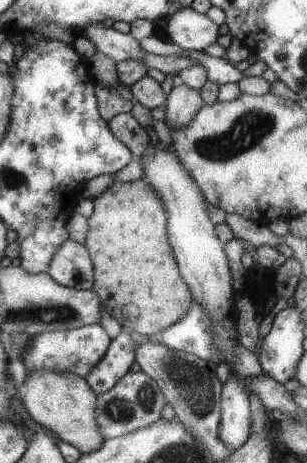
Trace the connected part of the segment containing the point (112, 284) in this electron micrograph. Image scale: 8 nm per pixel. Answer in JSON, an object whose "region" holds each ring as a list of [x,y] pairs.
{"region":[[[143,178],[130,182],[115,181],[106,191],[96,197],[93,203],[94,209],[92,215],[88,217],[88,232],[86,233],[86,240],[83,243],[88,249],[94,267],[94,284],[92,288],[98,293],[98,296],[101,297],[102,303],[107,307],[111,317],[117,319],[123,329],[139,336],[159,339],[159,334],[164,332],[165,329],[176,324],[179,320],[183,320],[184,317],[188,315],[189,308],[193,303],[191,289],[184,281],[184,278],[181,277],[175,254],[172,252],[168,233],[168,211],[160,195],[156,192],[156,189],[152,185],[149,185],[149,182]]]}

